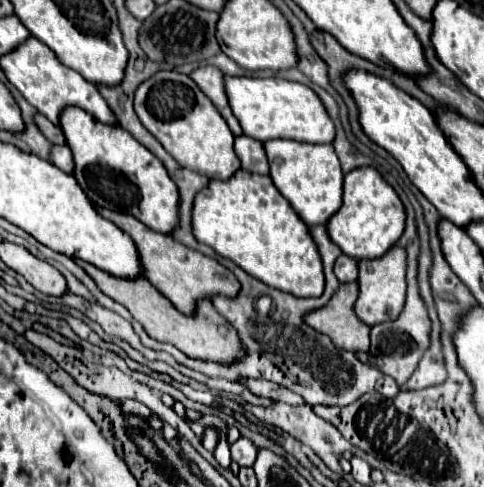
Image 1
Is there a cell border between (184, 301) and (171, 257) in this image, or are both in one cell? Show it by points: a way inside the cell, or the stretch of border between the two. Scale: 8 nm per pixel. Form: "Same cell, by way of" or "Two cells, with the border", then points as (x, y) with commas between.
Same cell, by way of (178, 279)

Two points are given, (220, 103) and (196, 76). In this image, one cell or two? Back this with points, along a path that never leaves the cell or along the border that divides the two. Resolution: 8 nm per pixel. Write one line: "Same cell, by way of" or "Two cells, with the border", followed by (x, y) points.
Same cell, by way of (208, 90)

